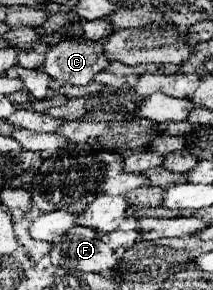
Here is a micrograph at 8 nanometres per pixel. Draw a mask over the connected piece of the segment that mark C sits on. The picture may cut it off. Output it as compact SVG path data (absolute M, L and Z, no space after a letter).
M65 39L47 51L43 71L51 79L61 79L69 85L87 85L109 65L111 61L97 41Z

